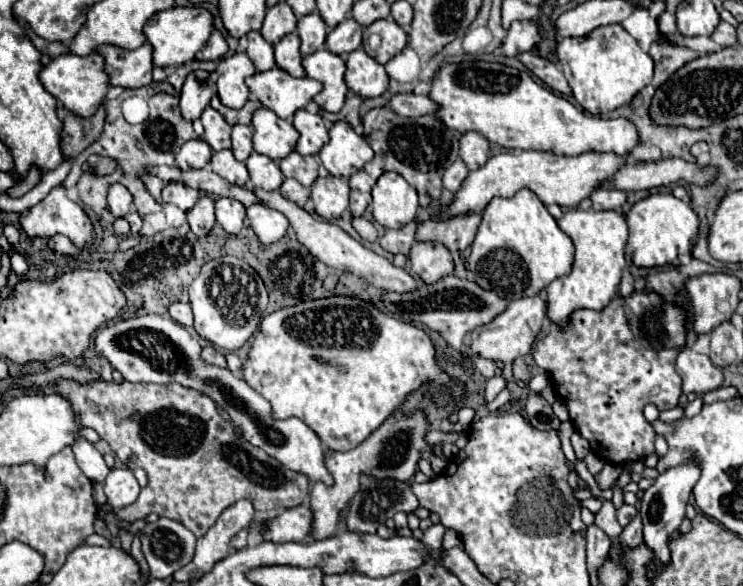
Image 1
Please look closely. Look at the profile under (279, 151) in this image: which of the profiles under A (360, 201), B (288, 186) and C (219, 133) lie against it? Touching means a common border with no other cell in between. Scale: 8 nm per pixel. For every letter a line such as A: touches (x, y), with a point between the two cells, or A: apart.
A: apart
B: apart
C: apart

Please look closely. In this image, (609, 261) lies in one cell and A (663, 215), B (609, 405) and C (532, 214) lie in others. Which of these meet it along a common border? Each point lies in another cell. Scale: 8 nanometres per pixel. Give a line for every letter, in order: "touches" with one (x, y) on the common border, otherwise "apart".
A: touches (628, 232)
B: touches (582, 309)
C: touches (574, 253)

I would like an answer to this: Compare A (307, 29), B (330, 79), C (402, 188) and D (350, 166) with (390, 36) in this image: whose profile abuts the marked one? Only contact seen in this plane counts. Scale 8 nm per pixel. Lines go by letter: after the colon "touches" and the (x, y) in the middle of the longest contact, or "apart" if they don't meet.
A: apart
B: apart
C: apart
D: apart

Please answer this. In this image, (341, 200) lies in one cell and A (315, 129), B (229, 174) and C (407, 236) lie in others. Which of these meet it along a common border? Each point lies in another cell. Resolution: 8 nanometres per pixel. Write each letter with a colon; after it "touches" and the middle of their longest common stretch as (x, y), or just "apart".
A: apart
B: apart
C: apart

